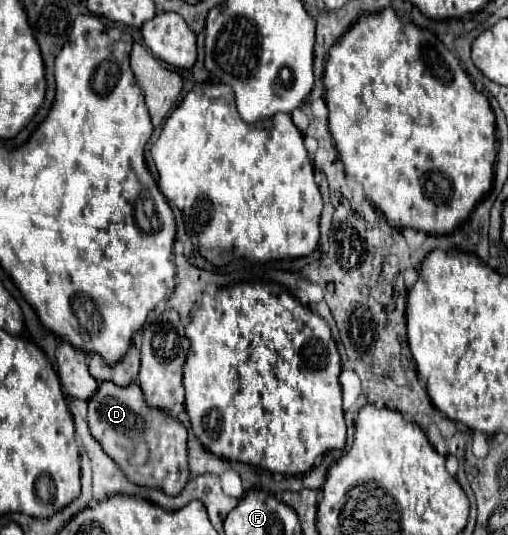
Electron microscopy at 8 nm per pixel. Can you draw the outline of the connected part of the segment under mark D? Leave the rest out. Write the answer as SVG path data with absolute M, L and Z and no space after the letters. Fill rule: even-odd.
M100 384L98 392L88 400L88 424L92 436L106 448L106 452L112 456L116 464L122 464L124 474L146 488L156 488L166 492L168 496L176 496L182 492L182 488L188 482L188 446L186 446L186 428L174 420L172 416L162 416L162 412L150 412L146 408L146 402L142 402L142 390L138 384L130 384L126 388L116 386L116 384ZM142 450L142 460L134 460L136 452L140 454Z

